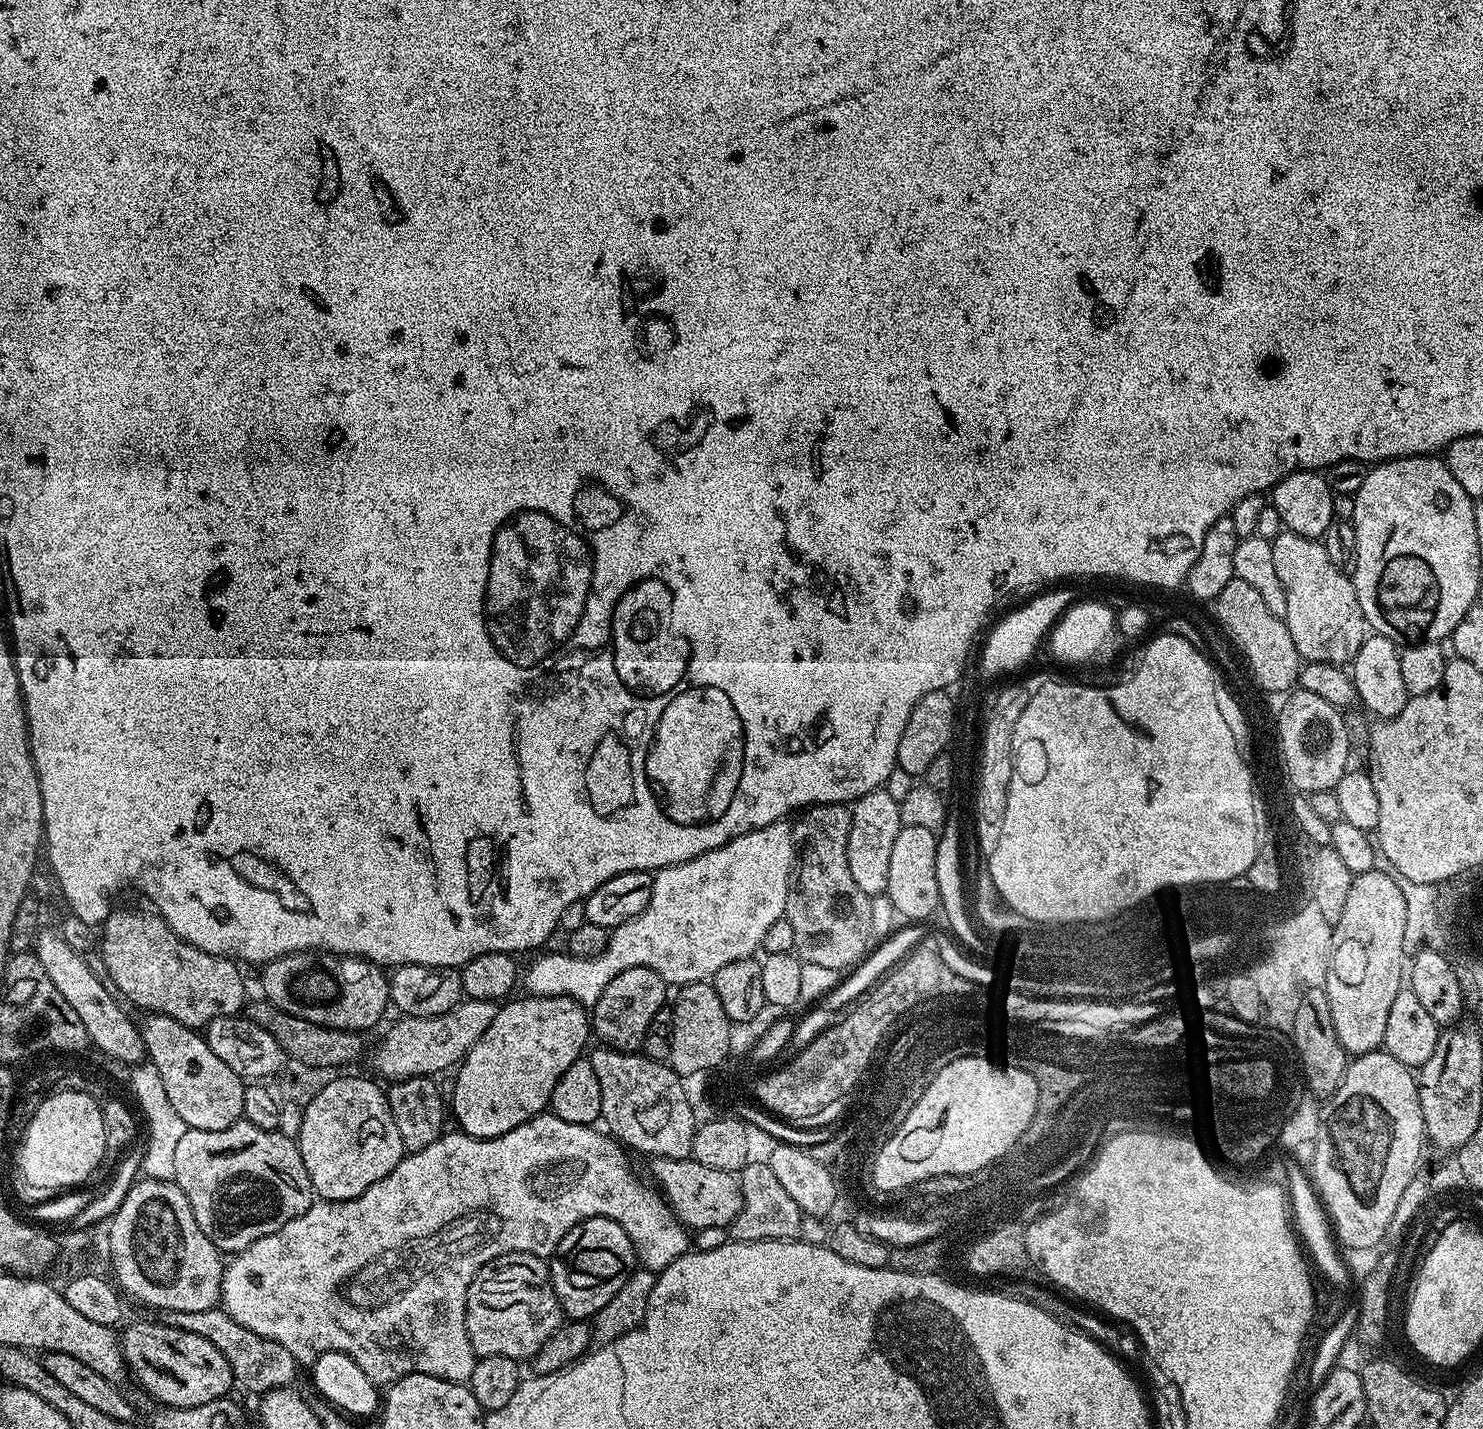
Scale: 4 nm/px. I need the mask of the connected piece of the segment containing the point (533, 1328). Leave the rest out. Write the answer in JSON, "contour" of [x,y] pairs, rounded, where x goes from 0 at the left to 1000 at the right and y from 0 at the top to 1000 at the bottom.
{"contour":[[[345,876],[325,886],[314,906],[314,931],[322,950],[341,949],[349,953],[358,952],[381,924],[372,899],[370,882],[357,876]]]}

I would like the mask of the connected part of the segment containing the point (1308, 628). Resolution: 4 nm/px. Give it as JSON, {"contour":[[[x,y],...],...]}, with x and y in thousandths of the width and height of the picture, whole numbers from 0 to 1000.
{"contour":[[[864,371],[857,379],[859,385],[859,397],[862,405],[864,407],[864,413],[867,413],[867,430],[865,432],[869,437],[870,446],[873,446],[873,452],[877,463],[902,466],[911,465],[921,444],[918,424],[916,424],[916,416],[912,409],[911,402],[902,399],[902,396],[897,393],[897,388],[894,388],[890,378],[878,376],[872,372]]]}

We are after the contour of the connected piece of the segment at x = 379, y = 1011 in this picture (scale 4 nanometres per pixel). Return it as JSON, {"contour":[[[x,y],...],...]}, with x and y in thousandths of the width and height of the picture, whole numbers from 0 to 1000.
{"contour":[[[196,666],[192,669],[189,669],[187,672],[182,672],[177,675],[175,686],[178,688],[177,699],[181,702],[184,703],[187,707],[190,707],[196,711],[201,712],[206,712],[206,715],[212,715],[214,718],[220,718],[220,719],[227,719],[231,722],[241,722],[243,724],[247,723],[247,719],[251,719],[259,711],[259,707],[262,707],[263,700],[262,699],[262,687],[262,684],[260,682],[260,678],[257,675],[252,675],[250,672],[245,672],[243,669],[227,669],[226,666]]]}

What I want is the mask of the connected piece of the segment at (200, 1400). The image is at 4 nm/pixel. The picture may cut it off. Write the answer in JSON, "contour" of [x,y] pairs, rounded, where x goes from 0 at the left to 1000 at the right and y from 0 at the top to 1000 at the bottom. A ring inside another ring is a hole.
{"contour":[[[94,924],[92,927],[87,928],[80,936],[81,942],[84,947],[86,957],[97,968],[97,971],[106,980],[106,983],[112,985],[130,985],[131,984],[139,984],[150,980],[150,977],[156,971],[158,971],[155,953],[139,936],[134,936],[134,934],[128,934],[122,929],[118,929],[110,925],[105,927],[102,924]]]}

